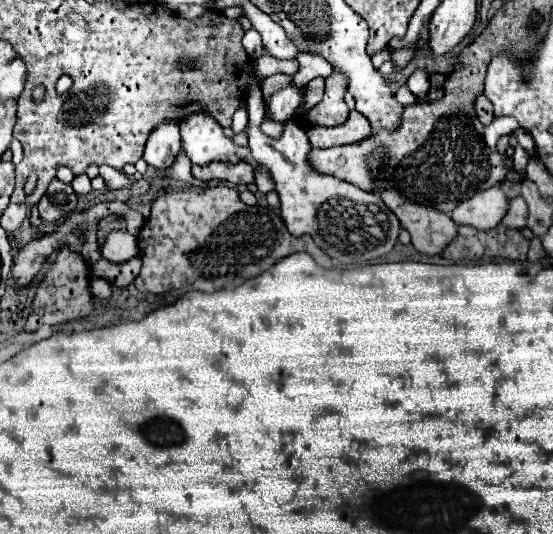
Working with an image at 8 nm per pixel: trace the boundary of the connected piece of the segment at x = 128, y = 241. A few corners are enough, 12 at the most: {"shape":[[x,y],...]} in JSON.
{"shape":[[110,231],[102,243],[102,257],[124,263],[138,255],[136,237]]}

